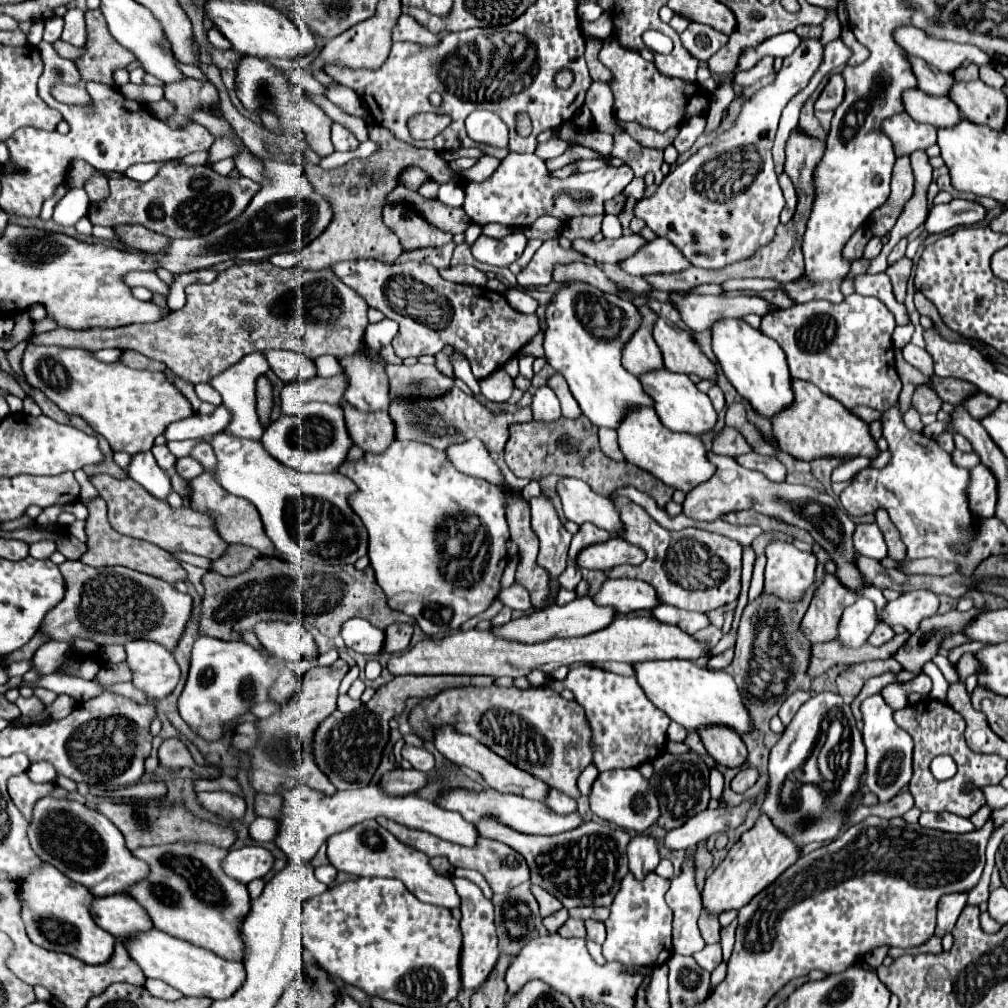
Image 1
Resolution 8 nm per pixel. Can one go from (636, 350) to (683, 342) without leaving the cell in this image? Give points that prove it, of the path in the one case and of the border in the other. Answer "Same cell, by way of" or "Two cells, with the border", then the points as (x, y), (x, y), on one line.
Two cells, with the border (659, 317), (654, 322), (652, 334), (662, 353), (663, 367)

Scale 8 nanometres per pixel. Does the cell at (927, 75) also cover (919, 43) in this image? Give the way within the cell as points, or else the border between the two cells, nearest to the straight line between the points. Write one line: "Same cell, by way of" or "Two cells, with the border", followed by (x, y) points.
Two cells, with the border (906, 52), (913, 54), (914, 56), (923, 58), (930, 66), (934, 66), (934, 68), (937, 68), (942, 72), (953, 74)

